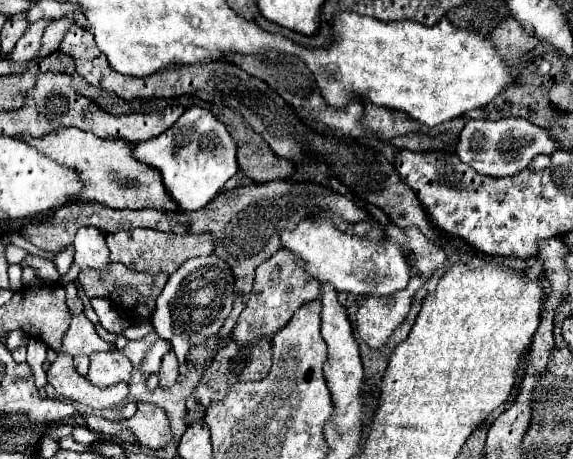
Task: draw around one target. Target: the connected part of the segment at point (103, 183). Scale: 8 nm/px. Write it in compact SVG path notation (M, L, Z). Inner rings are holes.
M60 128L50 136L44 138L24 138L30 146L40 150L42 154L72 166L80 172L80 180L84 184L84 196L86 202L98 202L108 208L128 208L128 210L176 210L176 204L170 202L172 198L166 194L162 178L158 170L138 162L132 156L132 144L122 140L102 140L94 136L92 132L84 132L78 128Z

